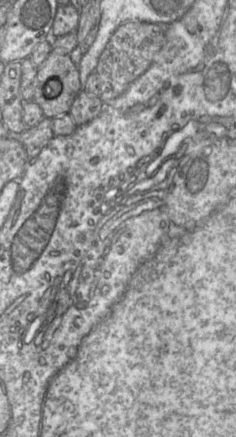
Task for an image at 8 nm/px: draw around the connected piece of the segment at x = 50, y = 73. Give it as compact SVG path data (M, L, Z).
M50 52L44 63L38 68L32 99L40 106L43 115L53 119L68 114L74 99L80 91L79 70L72 62L70 56Z

